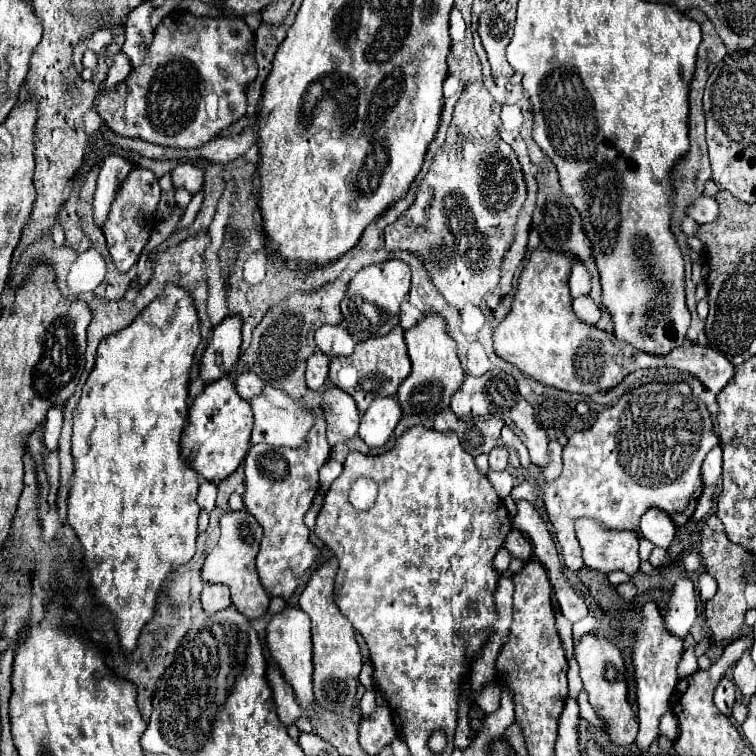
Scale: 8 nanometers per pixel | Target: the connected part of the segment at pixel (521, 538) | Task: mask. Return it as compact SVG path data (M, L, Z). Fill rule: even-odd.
M511 530L511 534L505 540L505 548L513 554L513 558L517 560L527 560L531 558L531 544L525 538L525 534L521 534L519 530Z

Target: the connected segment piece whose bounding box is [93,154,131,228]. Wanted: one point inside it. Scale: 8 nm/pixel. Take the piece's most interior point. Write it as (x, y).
(114, 170)

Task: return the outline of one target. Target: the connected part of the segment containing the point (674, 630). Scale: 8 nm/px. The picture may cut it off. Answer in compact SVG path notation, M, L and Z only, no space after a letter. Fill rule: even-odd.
M681 578L675 582L667 608L663 608L663 620L669 634L677 638L685 638L693 620L697 618L697 596L695 584L689 578Z

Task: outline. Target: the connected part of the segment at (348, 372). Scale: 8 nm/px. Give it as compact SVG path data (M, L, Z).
M395 326L387 336L363 340L355 346L355 352L351 356L335 356L331 358L331 370L329 380L353 396L359 408L359 414L369 408L369 404L377 396L393 396L399 388L399 384L411 374L411 362L403 338L403 328Z

